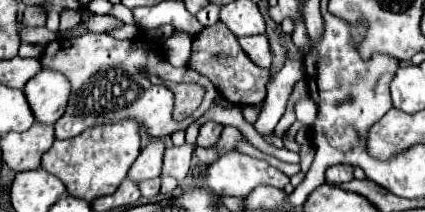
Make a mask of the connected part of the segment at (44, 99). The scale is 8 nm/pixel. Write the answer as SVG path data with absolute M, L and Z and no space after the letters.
M41 69L25 85L25 97L35 119L49 125L53 125L65 113L69 93L69 79L51 69Z

